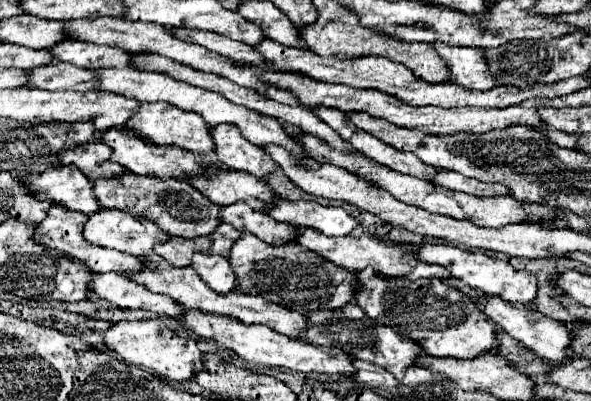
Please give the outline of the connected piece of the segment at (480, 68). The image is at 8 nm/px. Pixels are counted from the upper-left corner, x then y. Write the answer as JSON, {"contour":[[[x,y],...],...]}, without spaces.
{"contour":[[[434,43],[434,47],[438,55],[444,57],[446,63],[450,65],[452,83],[480,91],[488,91],[498,85],[488,69],[482,49],[450,47],[446,43]]]}

